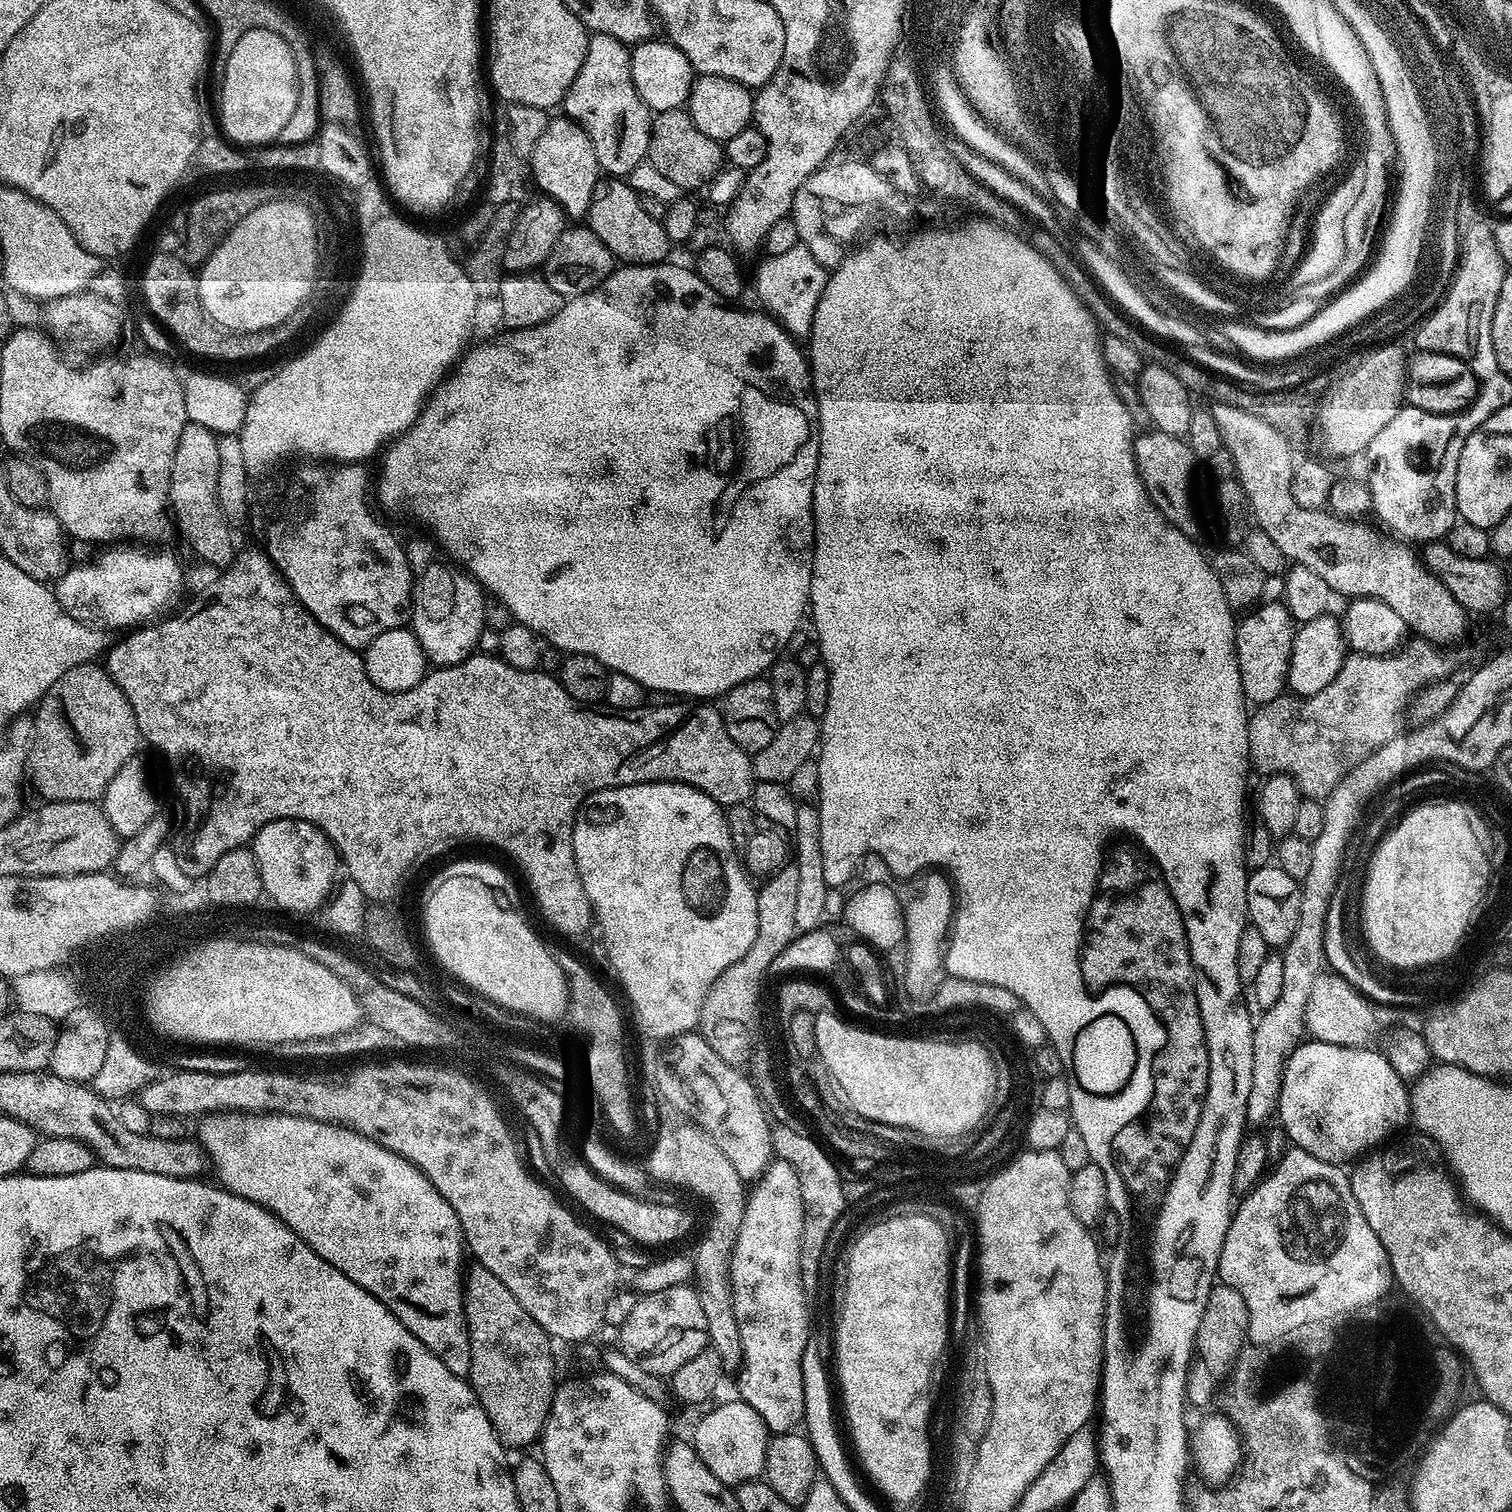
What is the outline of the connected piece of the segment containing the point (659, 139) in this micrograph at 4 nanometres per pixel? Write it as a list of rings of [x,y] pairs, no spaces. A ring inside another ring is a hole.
[[[684,108],[658,112],[652,118],[652,133],[648,143],[647,163],[664,180],[676,188],[703,189],[725,163],[721,141],[710,138],[694,126]]]

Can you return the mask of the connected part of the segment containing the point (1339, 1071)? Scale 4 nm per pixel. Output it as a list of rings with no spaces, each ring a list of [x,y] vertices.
[[[1309,1039],[1297,1044],[1289,1053],[1282,1074],[1278,1117],[1295,1147],[1314,1154],[1314,1158],[1322,1158],[1322,1162],[1344,1166],[1347,1160],[1355,1161],[1369,1150],[1383,1145],[1387,1136],[1394,1135],[1404,1123],[1409,1123],[1409,1085],[1394,1070],[1387,1055],[1374,1049],[1372,1046],[1347,1048],[1344,1044]]]

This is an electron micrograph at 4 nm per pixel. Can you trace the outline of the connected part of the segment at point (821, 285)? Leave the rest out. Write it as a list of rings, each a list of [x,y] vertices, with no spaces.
[[[802,243],[782,254],[765,255],[763,259],[756,268],[756,296],[764,303],[761,304],[763,311],[775,318],[793,338],[811,336],[814,310],[818,310],[818,298],[822,298],[822,290],[828,285],[829,269],[822,267]]]

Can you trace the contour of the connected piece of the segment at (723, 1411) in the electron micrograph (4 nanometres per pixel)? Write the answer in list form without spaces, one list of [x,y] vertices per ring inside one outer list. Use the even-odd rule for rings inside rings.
[[[733,1398],[710,1409],[697,1422],[690,1443],[696,1449],[698,1458],[706,1462],[714,1478],[718,1478],[723,1484],[735,1486],[763,1477],[769,1439],[768,1427],[764,1425],[762,1418],[758,1418],[758,1410],[754,1410],[754,1406],[742,1399]]]

